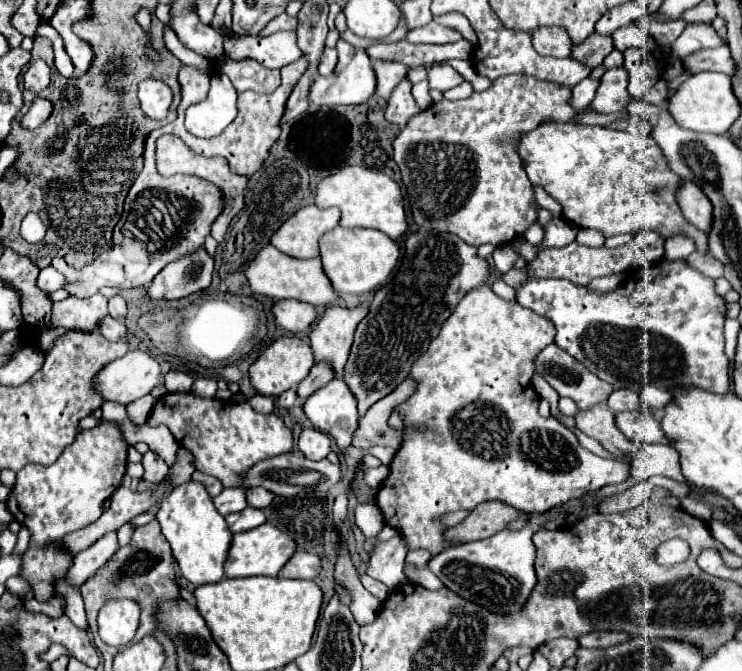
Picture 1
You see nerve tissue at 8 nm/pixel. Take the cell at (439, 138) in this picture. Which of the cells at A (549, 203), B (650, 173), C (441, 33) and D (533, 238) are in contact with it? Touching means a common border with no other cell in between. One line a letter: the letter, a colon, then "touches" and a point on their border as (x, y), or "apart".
A: touches (534, 194)
B: touches (516, 141)
C: apart
D: touches (529, 226)

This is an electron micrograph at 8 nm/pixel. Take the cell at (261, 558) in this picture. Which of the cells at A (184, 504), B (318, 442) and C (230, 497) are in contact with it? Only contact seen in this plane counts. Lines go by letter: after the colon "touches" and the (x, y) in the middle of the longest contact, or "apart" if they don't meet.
A: touches (228, 556)
B: apart
C: apart

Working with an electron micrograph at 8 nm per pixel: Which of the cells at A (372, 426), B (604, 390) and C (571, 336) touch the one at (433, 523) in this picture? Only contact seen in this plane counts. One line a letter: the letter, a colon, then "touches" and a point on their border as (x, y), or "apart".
A: touches (409, 393)
B: touches (537, 353)
C: touches (540, 315)

